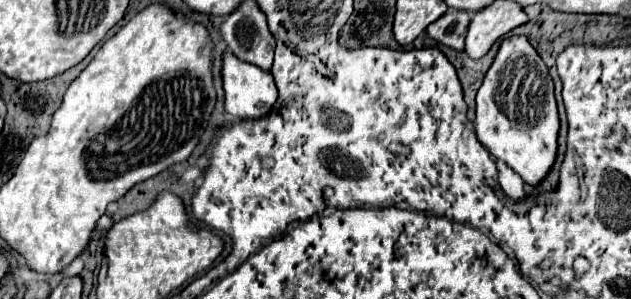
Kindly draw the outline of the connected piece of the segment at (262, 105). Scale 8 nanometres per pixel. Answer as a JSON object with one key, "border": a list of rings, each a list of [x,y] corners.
{"border":[[[231,51],[223,53],[223,91],[225,91],[225,111],[231,113],[235,119],[257,119],[267,115],[277,101],[277,87],[273,75],[263,71],[261,67],[253,67],[251,63],[243,63],[231,55]]]}

